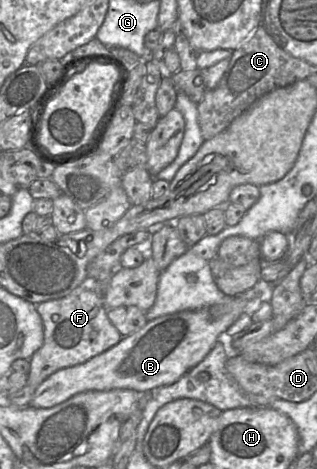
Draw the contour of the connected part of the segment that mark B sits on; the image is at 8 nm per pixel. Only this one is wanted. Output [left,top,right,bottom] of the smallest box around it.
[30,296,263,408]

